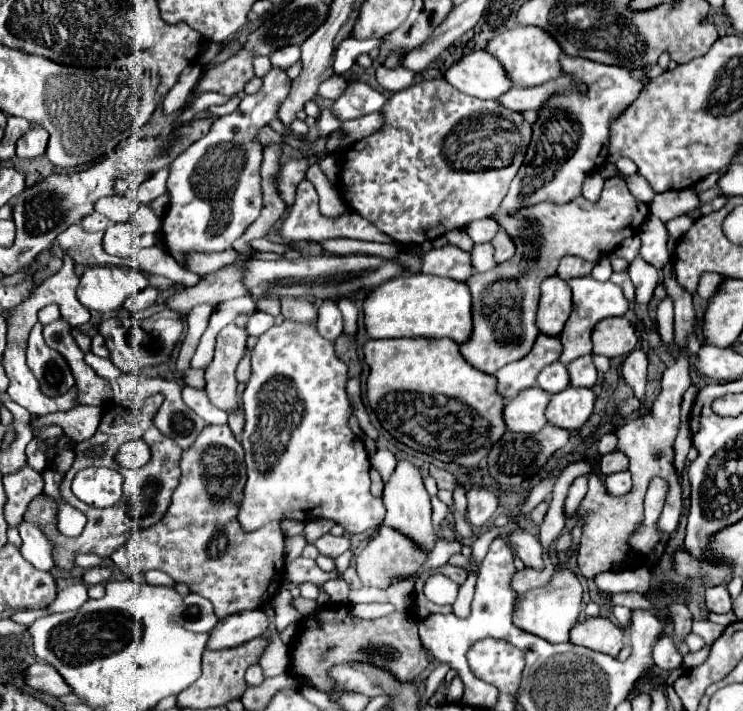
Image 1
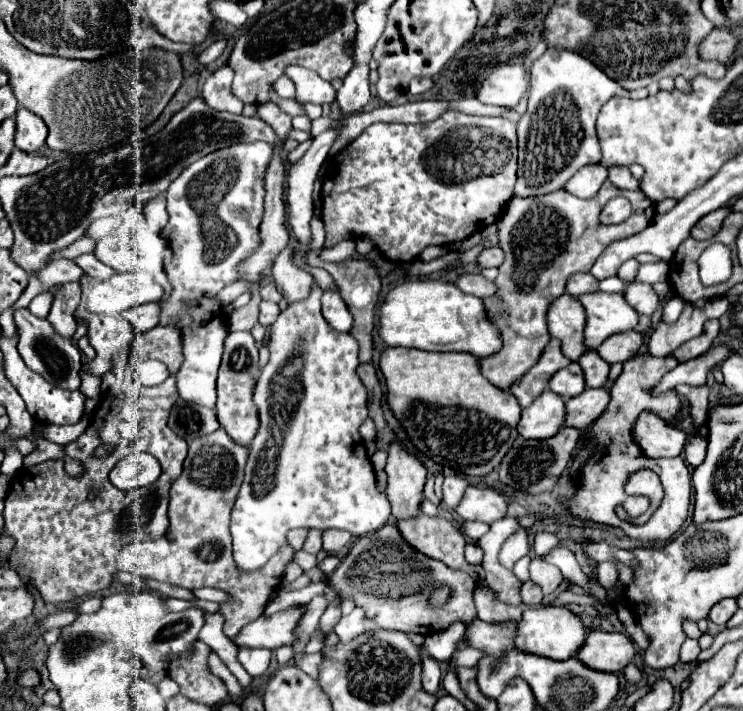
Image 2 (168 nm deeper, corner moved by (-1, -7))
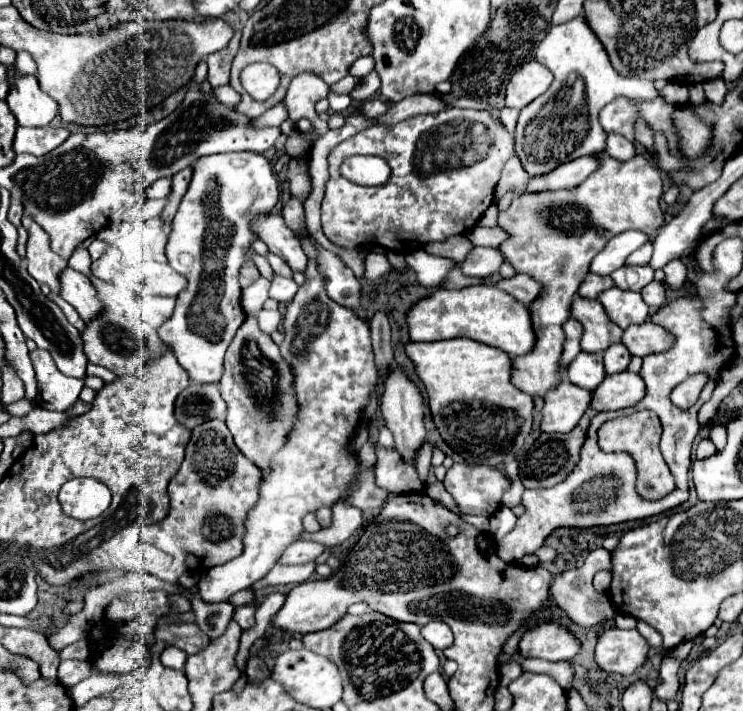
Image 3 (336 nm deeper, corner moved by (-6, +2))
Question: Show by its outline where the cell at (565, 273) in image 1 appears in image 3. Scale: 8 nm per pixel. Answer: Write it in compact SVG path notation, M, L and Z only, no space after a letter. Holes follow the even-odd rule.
M589 273L589 275L583 279L581 287L579 287L579 295L593 299L593 297L597 297L601 291L605 291L605 289L609 289L609 287L613 287L613 279L611 279L611 277L601 277L601 275Z

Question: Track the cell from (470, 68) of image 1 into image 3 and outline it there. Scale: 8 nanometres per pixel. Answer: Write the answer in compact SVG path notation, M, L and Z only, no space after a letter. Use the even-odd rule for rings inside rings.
M535 59L525 61L521 65L521 69L511 75L511 79L507 83L505 105L523 109L535 97L543 95L549 89L551 81L553 81L553 73L545 65L537 63Z

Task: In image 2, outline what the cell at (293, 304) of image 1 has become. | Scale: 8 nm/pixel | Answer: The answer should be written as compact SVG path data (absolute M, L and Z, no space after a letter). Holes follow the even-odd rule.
M286 246L272 264L272 276L274 276L276 288L288 300L288 304L306 296L308 288L312 286L312 280L314 280L308 272L304 272L302 268L298 268L292 262L292 256L294 256L294 250L290 246Z

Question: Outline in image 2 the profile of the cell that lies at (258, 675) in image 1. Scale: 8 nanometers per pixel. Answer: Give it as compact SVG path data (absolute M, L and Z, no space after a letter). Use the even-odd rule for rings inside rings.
M238 646L238 662L246 668L250 676L262 676L268 670L270 664L270 650L264 648L248 648L248 646Z

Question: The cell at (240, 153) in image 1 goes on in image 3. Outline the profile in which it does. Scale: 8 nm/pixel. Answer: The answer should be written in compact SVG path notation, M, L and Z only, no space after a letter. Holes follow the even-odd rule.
M239 151L207 155L193 163L193 177L173 217L173 227L165 249L169 265L187 279L187 287L185 291L181 291L181 295L177 295L173 315L157 329L161 339L173 347L173 353L179 365L187 371L191 383L219 383L221 379L225 351L231 339L235 337L237 329L245 321L245 311L239 303L241 299L239 273L247 261L253 261L249 255L251 243L257 239L257 233L253 231L253 221L257 221L261 215L269 215L277 199L279 185L271 169L271 163L263 153Z

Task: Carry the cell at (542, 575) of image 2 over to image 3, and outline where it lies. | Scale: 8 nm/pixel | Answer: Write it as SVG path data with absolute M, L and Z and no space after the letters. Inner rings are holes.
M595 549L595 551L587 557L587 561L583 563L583 567L579 567L579 569L567 569L567 571L555 575L553 581L551 581L551 597L553 597L553 601L555 601L575 623L579 623L579 625L583 625L583 627L597 625L597 623L601 623L601 621L605 621L605 619L613 619L613 617L617 615L611 599L609 599L605 593L597 593L597 591L593 589L593 585L591 585L593 575L595 575L597 571L601 571L601 569L607 569L607 571L613 569L611 555L609 555L605 549Z

